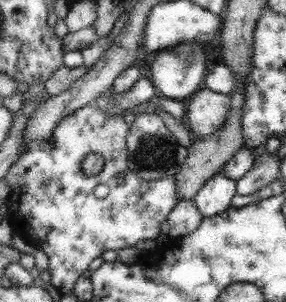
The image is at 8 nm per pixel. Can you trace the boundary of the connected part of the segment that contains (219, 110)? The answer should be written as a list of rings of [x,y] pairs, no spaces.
[[[204,86],[197,92],[194,92],[194,95],[191,96],[191,100],[189,100],[187,106],[185,106],[183,120],[187,126],[187,131],[192,131],[194,136],[207,136],[214,134],[215,131],[221,130],[223,124],[225,124],[229,108],[230,97],[228,95],[213,92],[211,89]]]

